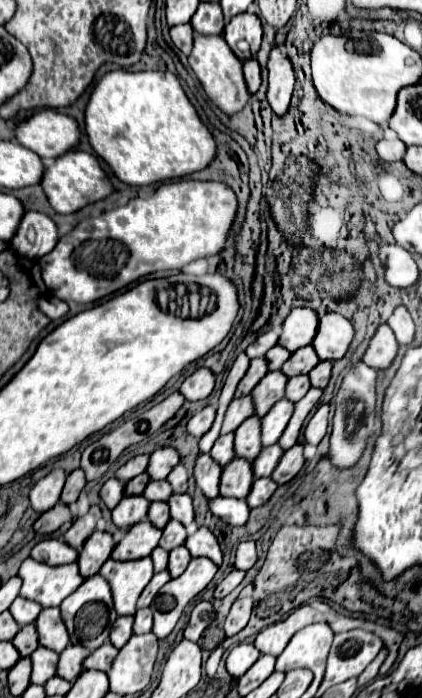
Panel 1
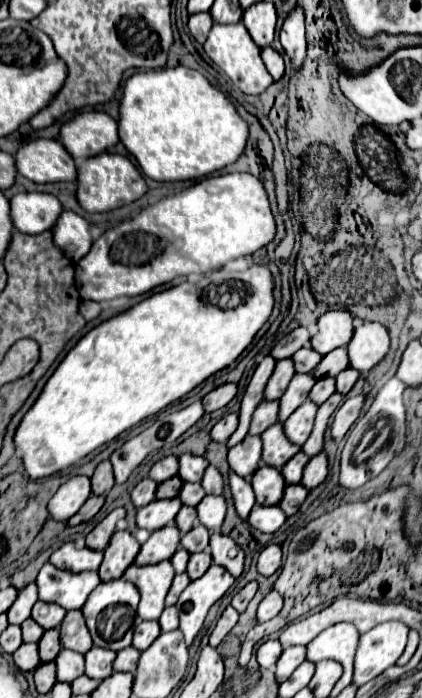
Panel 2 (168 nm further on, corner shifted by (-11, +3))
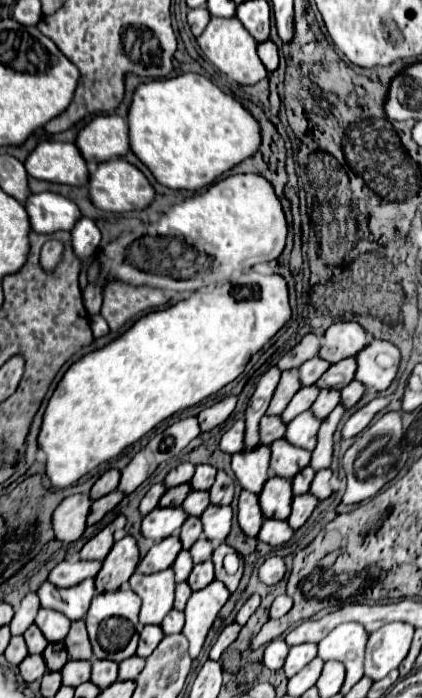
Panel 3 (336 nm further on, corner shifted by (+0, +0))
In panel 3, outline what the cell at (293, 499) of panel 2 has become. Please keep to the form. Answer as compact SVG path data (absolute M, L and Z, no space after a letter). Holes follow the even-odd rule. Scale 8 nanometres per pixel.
M305 493L305 495L295 495L293 497L293 503L291 503L291 513L289 513L289 527L291 529L299 529L307 517L311 515L311 511L315 509L315 505L319 503L317 497L313 497L311 493Z

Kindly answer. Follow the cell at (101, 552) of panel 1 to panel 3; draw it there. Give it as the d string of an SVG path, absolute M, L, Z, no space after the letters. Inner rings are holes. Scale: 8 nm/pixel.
M131 535L115 541L109 555L103 561L101 571L95 577L97 593L119 589L135 571L139 563L139 549Z

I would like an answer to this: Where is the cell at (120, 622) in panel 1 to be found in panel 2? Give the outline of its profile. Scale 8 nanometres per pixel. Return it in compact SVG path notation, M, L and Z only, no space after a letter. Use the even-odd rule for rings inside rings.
M152 620L152 622L138 622L136 626L134 626L134 642L132 642L132 646L136 648L136 650L146 650L158 636L160 636L160 624L156 622L156 620Z

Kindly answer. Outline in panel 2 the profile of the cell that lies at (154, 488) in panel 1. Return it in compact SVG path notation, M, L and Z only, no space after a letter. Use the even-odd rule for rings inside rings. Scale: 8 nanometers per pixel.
M184 484L184 488L178 494L178 498L184 500L186 506L198 506L204 496L206 496L206 492L204 492L202 484Z

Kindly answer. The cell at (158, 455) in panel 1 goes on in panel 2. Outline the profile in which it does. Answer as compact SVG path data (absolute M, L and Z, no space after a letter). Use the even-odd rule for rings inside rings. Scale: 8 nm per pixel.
M192 454L180 456L180 478L184 482L200 482L206 468L208 460L202 456L192 456Z

